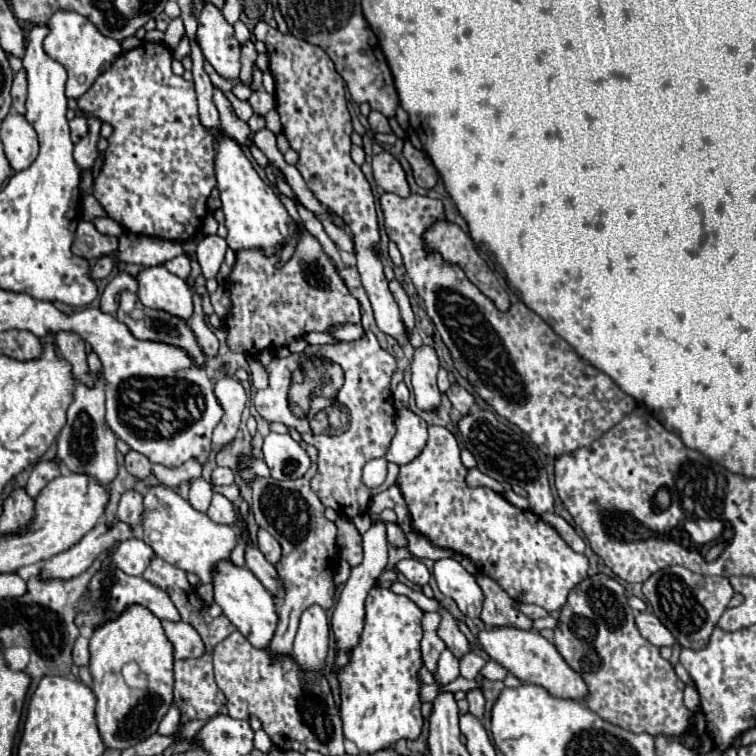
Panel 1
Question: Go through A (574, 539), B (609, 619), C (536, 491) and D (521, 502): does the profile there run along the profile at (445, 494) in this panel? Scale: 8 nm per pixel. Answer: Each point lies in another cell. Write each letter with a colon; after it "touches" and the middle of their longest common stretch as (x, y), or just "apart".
A: touches (560, 535)
B: touches (568, 593)
C: touches (534, 512)
D: touches (512, 503)

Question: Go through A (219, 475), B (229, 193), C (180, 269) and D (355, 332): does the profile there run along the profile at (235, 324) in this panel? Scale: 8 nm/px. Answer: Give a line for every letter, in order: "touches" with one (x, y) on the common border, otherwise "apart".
A: apart
B: touches (259, 248)
C: apart
D: touches (344, 324)

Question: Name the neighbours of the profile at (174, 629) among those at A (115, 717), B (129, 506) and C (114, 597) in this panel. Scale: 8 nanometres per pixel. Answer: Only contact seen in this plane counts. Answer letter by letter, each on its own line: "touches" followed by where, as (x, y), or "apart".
A: touches (168, 639)
B: apart
C: touches (171, 621)

